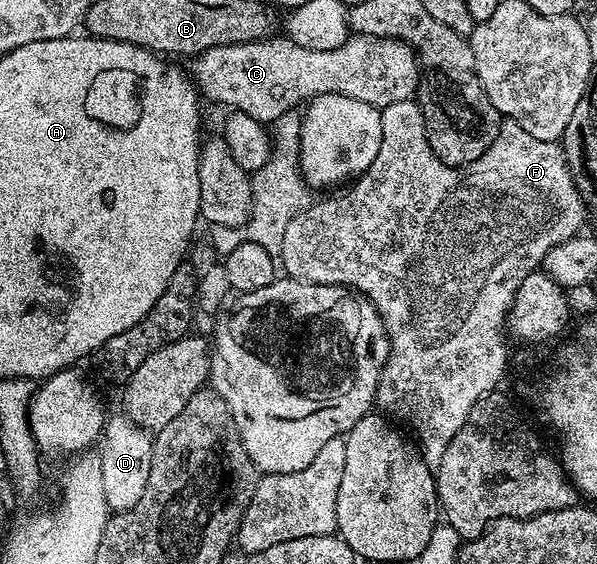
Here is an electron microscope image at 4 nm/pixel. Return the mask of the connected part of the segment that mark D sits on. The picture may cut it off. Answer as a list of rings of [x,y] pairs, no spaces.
[[[124,413],[110,414],[106,418],[105,429],[99,440],[99,469],[103,472],[103,497],[107,497],[110,512],[131,509],[131,505],[143,497],[147,477],[151,477],[153,441],[154,436],[150,432],[131,422]]]

